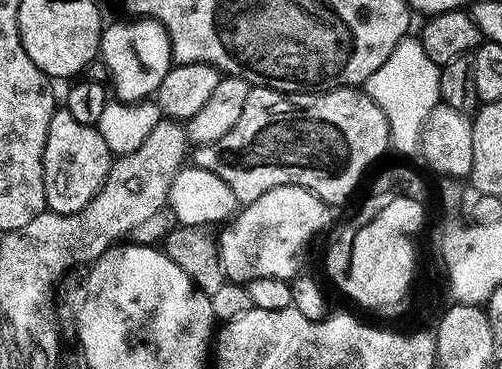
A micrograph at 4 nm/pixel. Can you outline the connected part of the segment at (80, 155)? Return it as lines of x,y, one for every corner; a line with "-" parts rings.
57,109
51,117
51,125
47,125
46,145
41,160
45,206
48,210
66,215
79,213
79,209
86,207
95,193
99,193
109,172
111,152
96,127
79,125
69,111

